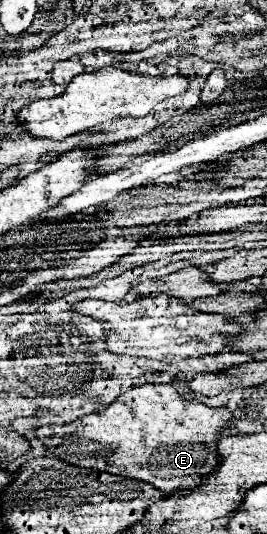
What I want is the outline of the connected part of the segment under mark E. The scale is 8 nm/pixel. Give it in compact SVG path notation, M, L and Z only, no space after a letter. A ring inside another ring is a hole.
M146 383L122 393L104 411L92 411L76 421L34 429L50 455L86 469L140 479L162 493L192 489L218 463L216 441L232 419L230 411L188 401L172 385Z

